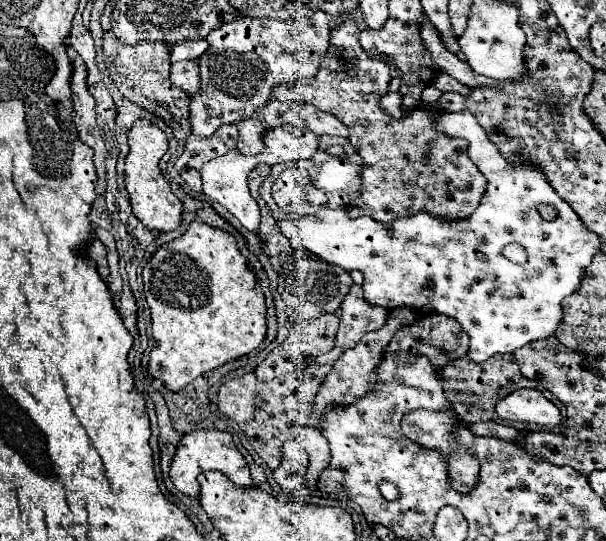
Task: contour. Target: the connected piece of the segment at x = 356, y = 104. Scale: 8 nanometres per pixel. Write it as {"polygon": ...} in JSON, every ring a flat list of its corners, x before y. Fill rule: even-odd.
{"polygon":[[345,16,341,24,337,24,331,30,329,50,327,56,323,56,323,62,319,66,319,72,315,78,309,80,293,80,287,84,279,84,273,88,273,94,281,102,305,102,313,104,319,110,331,112,335,118,339,118,349,128,349,142,357,150,357,154,363,158,363,170,361,170,361,194,355,200,355,204,349,204,345,212,351,218,359,218,369,214,375,220,389,222,395,216,411,216,421,210,427,210,435,216,445,218,467,218,477,208,479,200,485,192,485,178,477,170,477,166,467,156,467,142,461,138,449,138,445,134,439,134,431,126,431,116,425,112,413,110,407,116,395,120,387,116,381,108,381,98,389,92,389,80,391,80,391,68,389,62,381,58,369,58,367,52,363,52,359,44,361,28,355,26,353,16]]}

